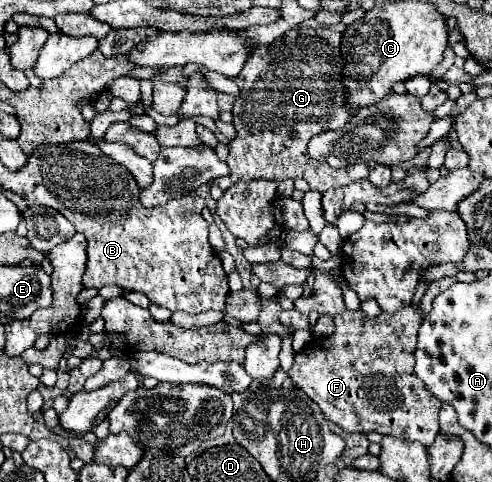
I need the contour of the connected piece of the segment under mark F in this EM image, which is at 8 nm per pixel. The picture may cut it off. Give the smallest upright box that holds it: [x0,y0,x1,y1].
[288,306,442,446]

